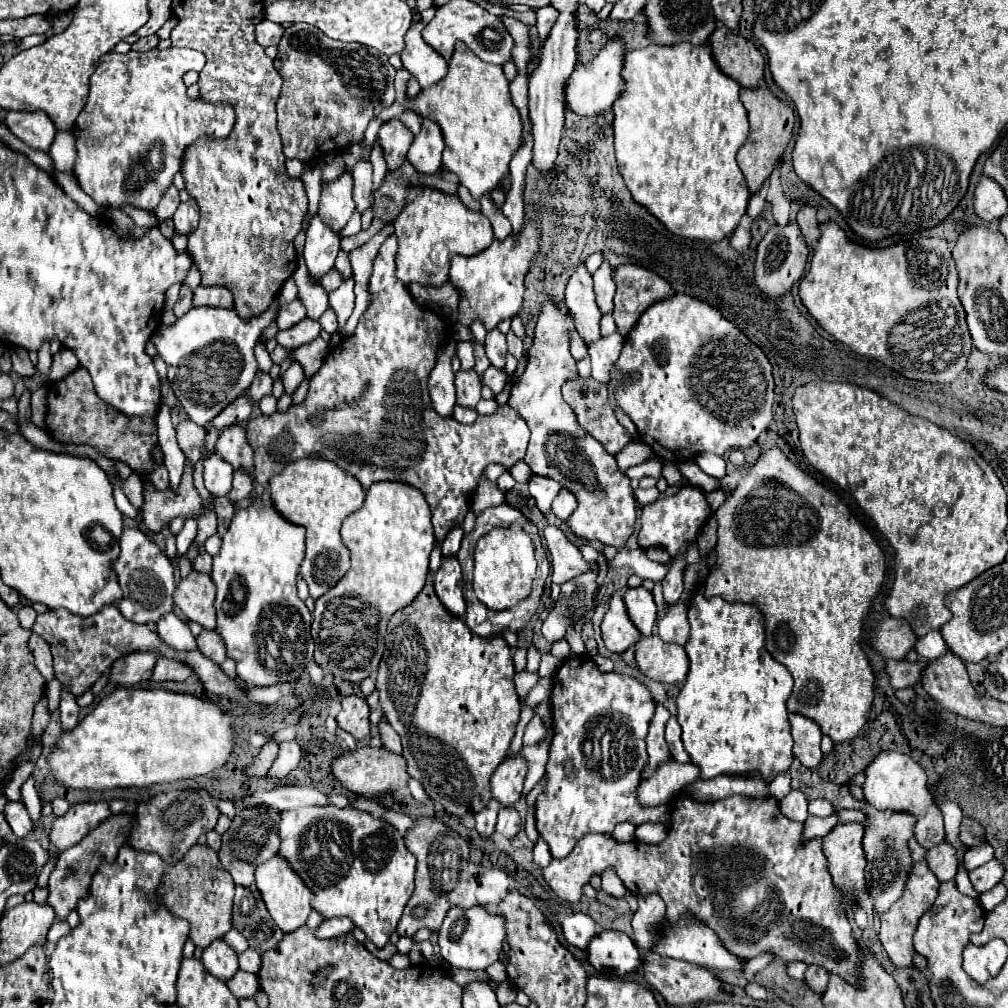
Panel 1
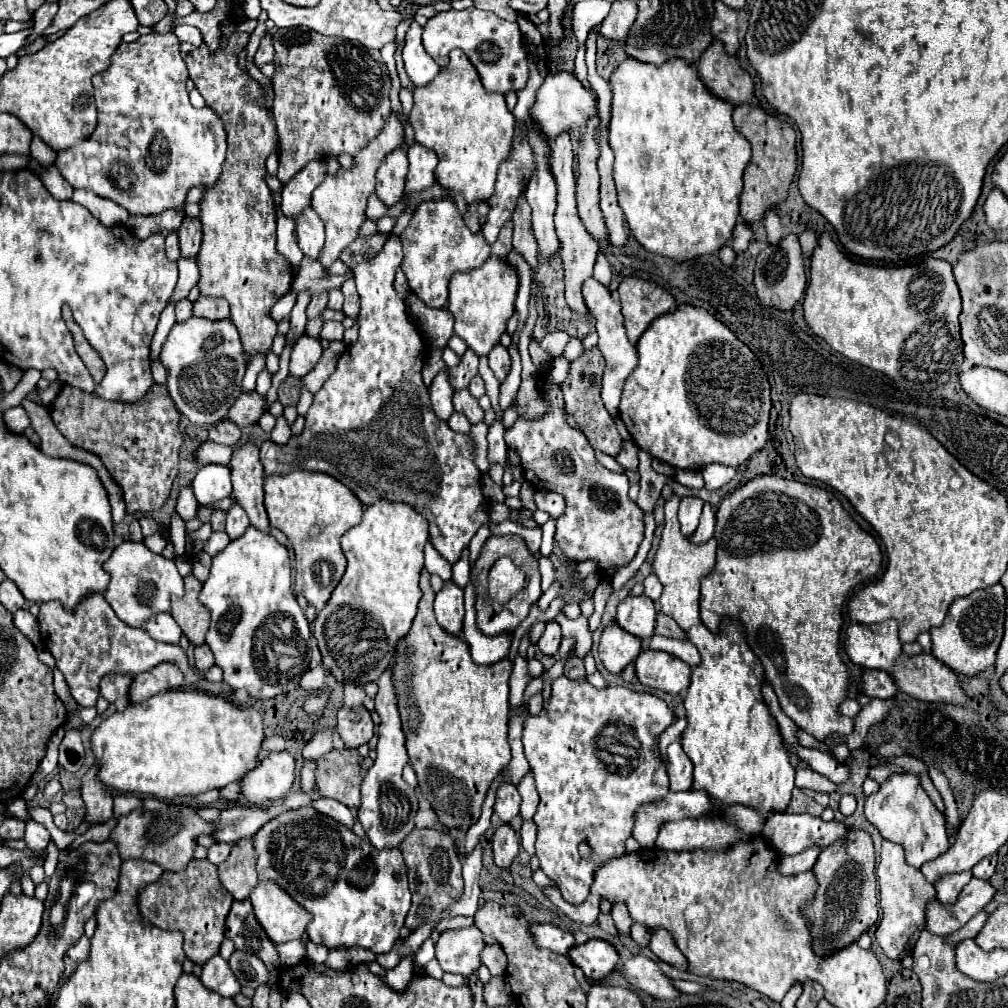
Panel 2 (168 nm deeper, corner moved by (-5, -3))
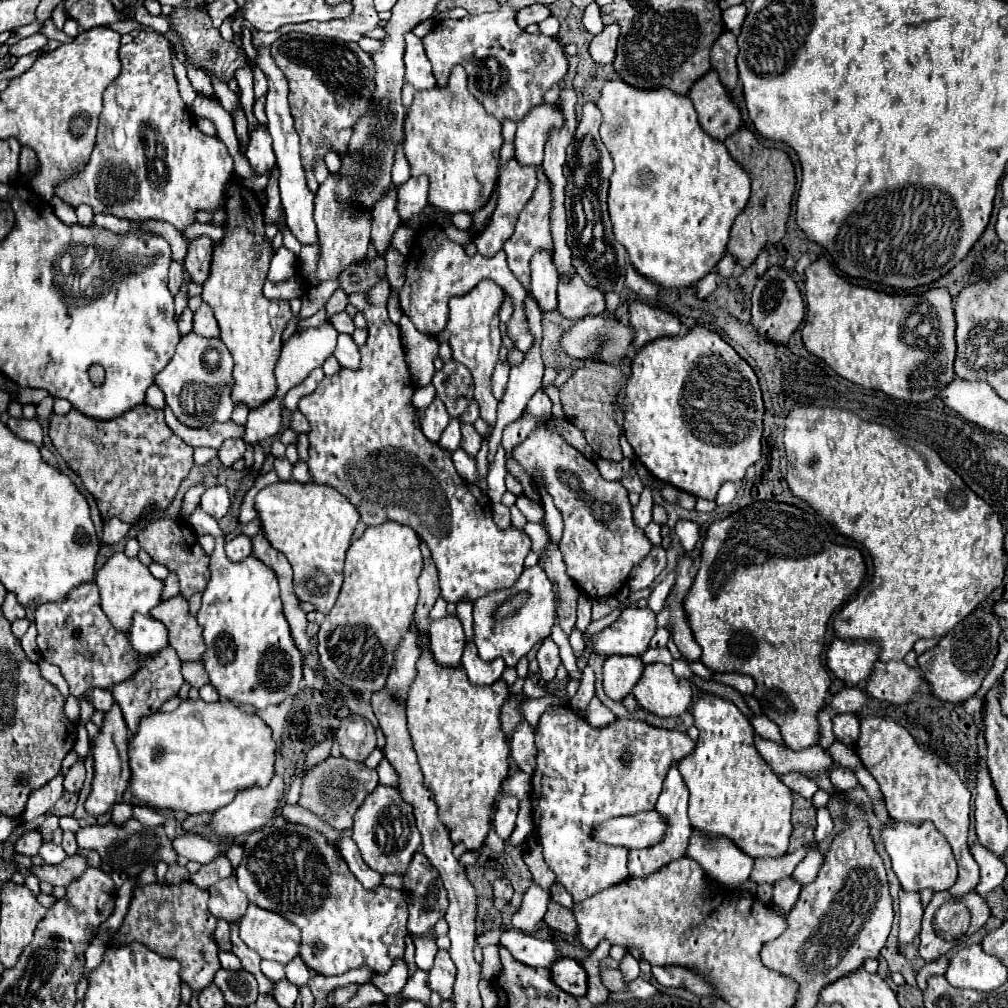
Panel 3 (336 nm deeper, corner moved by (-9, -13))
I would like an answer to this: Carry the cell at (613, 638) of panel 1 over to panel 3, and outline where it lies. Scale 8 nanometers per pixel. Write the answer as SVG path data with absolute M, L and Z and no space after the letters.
M612 655L604 661L604 691L610 699L622 701L632 693L632 687L638 683L644 671L640 657Z

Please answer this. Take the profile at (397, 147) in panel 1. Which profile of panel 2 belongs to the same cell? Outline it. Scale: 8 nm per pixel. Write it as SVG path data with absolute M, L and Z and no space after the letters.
M394 149L378 169L376 195L386 205L396 205L404 195L404 181L408 173L408 157L404 149Z

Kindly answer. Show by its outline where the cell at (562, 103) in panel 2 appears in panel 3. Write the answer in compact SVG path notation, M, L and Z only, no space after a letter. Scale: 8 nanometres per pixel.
M542 103L528 111L518 123L514 157L524 165L540 165L548 135L558 127L564 127L564 115L556 103Z

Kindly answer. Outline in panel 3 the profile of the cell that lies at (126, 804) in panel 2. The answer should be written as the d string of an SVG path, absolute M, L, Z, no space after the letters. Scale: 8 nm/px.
M134 805L134 819L138 819L142 825L146 825L146 827L156 827L156 825L160 825L160 823L164 823L164 817L156 811L156 809L152 809L152 807L142 807L142 805Z

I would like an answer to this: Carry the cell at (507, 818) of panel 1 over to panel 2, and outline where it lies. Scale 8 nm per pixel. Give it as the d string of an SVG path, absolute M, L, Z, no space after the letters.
M500 825L492 837L492 849L494 849L494 863L500 869L508 869L514 857L518 855L518 837L516 831L510 825Z

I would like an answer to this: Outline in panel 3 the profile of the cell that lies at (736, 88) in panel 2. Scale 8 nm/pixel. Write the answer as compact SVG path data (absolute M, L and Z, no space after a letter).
M714 69L696 81L688 95L694 101L700 125L704 125L708 135L724 141L742 125L742 113Z

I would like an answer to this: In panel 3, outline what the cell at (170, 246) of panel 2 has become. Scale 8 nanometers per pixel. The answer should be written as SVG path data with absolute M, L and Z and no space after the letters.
M172 261L172 265L170 265L170 279L168 279L170 291L176 295L180 291L182 283L184 283L184 265L178 263L178 261Z

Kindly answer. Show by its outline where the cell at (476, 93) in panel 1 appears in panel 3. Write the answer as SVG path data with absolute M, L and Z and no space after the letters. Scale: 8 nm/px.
M462 65L452 69L446 87L416 91L404 121L404 137L412 177L430 177L430 205L448 213L476 213L486 207L498 181L500 149L504 143L502 123L488 115L482 103L468 91L468 75Z

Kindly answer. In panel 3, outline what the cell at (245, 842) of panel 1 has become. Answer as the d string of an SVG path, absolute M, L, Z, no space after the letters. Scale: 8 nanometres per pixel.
M230 875L228 879L222 879L220 883L210 887L210 903L208 909L218 919L226 921L240 921L244 911L248 909L248 899L238 889L236 875Z

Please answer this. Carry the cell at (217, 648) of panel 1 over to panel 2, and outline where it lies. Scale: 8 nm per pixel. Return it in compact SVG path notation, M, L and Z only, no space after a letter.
M198 645L194 647L194 665L198 671L208 671L212 665L214 665L214 657L212 657L212 651L208 649L208 645Z

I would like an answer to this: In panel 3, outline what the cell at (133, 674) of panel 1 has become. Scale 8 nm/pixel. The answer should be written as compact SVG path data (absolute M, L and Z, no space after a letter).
M96 689L96 691L92 691L90 699L92 699L92 705L94 705L98 711L110 711L112 705L116 703L110 689Z

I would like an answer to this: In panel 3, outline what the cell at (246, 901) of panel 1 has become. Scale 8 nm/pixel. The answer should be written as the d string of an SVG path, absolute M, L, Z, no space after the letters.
M220 921L216 927L216 943L218 947L224 949L232 949L232 941L230 941L230 921Z

